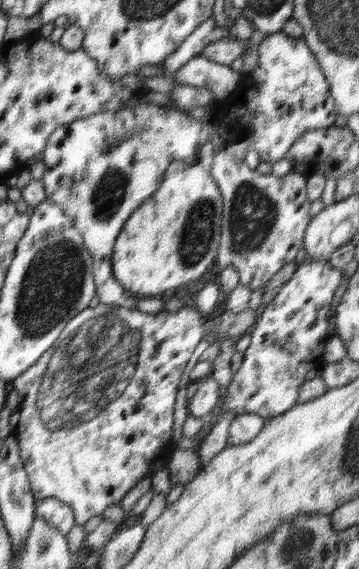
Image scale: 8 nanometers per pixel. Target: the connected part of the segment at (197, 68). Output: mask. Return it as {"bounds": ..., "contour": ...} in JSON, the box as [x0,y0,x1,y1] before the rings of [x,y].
{"bounds":[174,54,243,100],"contour":[[[199,54],[182,65],[174,74],[176,83],[204,87],[214,93],[215,100],[222,100],[237,89],[243,72],[235,72],[230,65],[209,61]]]}

